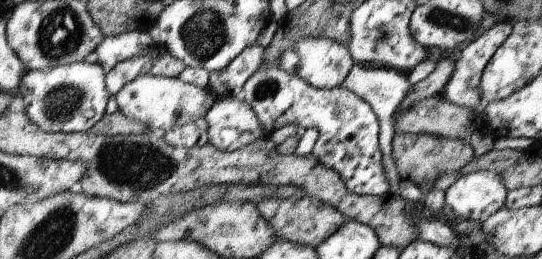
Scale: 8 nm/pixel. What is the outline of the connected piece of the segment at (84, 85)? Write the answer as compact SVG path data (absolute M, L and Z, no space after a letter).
M73 62L69 65L59 65L41 71L27 68L19 83L19 89L17 89L16 107L25 111L27 117L45 133L85 133L89 132L91 127L106 114L105 107L109 97L107 73L101 67L101 63Z

